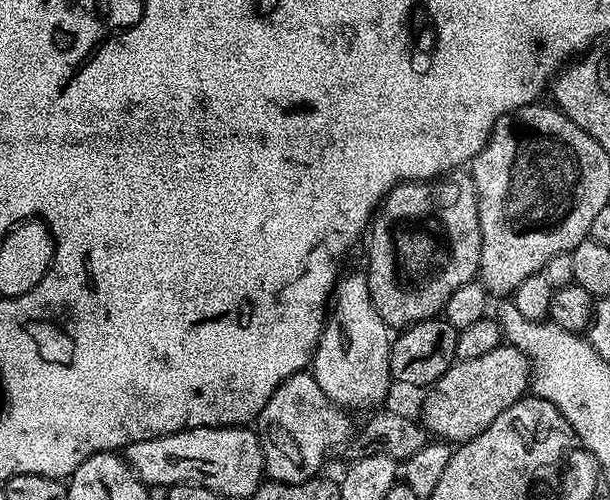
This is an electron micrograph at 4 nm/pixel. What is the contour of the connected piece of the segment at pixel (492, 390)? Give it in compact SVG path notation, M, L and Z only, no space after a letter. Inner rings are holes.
M502 343L479 359L456 361L427 390L422 424L433 438L463 443L478 436L506 407L518 403L529 392L532 367L528 356L514 345Z

